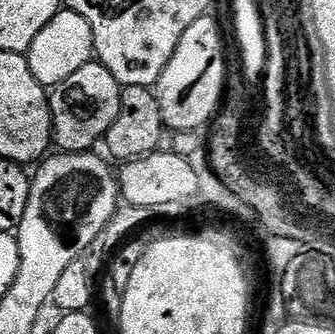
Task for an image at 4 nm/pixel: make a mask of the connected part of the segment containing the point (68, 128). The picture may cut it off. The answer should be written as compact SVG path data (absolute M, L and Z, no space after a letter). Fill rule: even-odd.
M98 60L86 62L73 76L61 80L61 84L50 87L51 132L53 142L60 151L69 154L85 154L96 149L95 145L106 139L117 112L121 112L123 87L113 80L113 72Z

